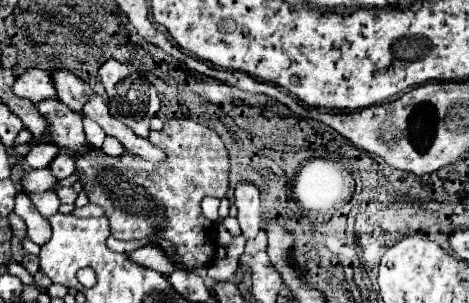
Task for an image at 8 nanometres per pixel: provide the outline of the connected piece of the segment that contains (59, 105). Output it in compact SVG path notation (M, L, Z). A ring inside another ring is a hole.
M55 98L41 100L35 106L47 118L47 122L51 124L49 126L49 136L51 138L31 140L31 142L55 142L59 146L81 152L81 148L87 144L85 134L83 134L83 116L79 112L71 110L61 100L55 100Z

